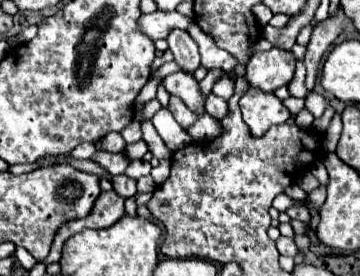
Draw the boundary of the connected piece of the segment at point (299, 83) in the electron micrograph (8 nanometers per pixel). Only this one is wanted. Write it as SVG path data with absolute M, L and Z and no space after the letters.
M297 61L297 71L295 71L295 77L289 85L289 95L301 97L301 99L305 99L309 95L307 87L305 87L305 65L303 65L303 61Z

